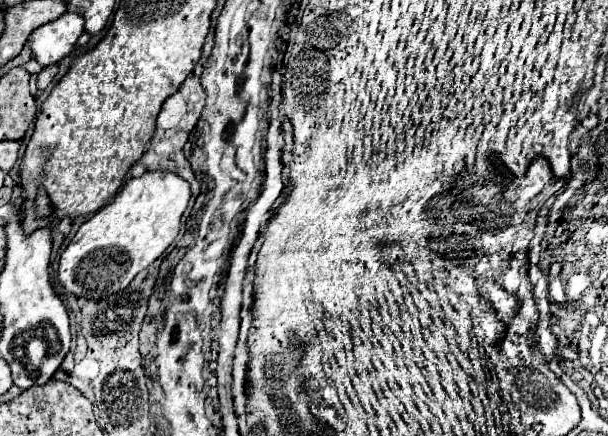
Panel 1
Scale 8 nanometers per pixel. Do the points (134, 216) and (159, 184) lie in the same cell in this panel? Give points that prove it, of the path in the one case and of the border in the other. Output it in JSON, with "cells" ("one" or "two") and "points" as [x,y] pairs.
{"cells":"one","points":[[150,204]]}

